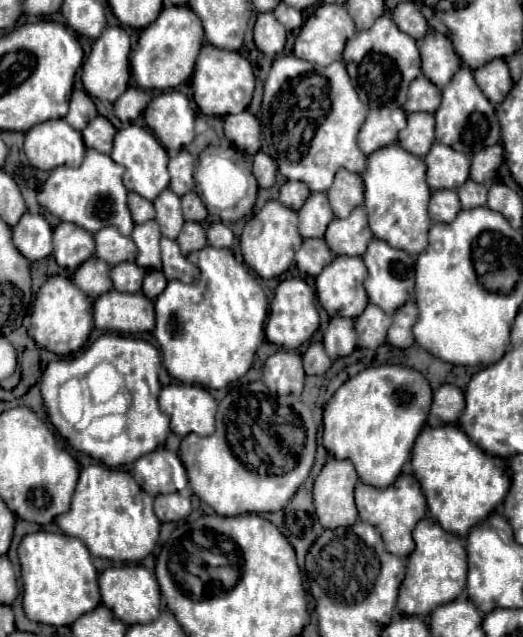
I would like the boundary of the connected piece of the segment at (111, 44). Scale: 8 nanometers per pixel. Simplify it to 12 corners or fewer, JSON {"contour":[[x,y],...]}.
{"contour":[[109,26],[83,62],[93,98],[115,102],[129,86],[129,36]]}

